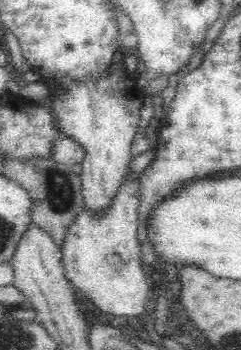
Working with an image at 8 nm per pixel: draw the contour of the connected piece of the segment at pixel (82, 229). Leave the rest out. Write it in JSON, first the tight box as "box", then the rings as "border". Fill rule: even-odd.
{"box":[61,182,152,319],"border":[[[124,182],[114,204],[101,219],[90,219],[90,215],[83,211],[71,226],[66,244],[64,248],[61,248],[64,265],[66,265],[66,277],[80,289],[84,296],[102,310],[105,317],[111,319],[138,317],[145,312],[149,302],[152,301],[148,295],[148,282],[142,268],[141,240],[137,233],[138,188],[139,185],[128,185]]]}

